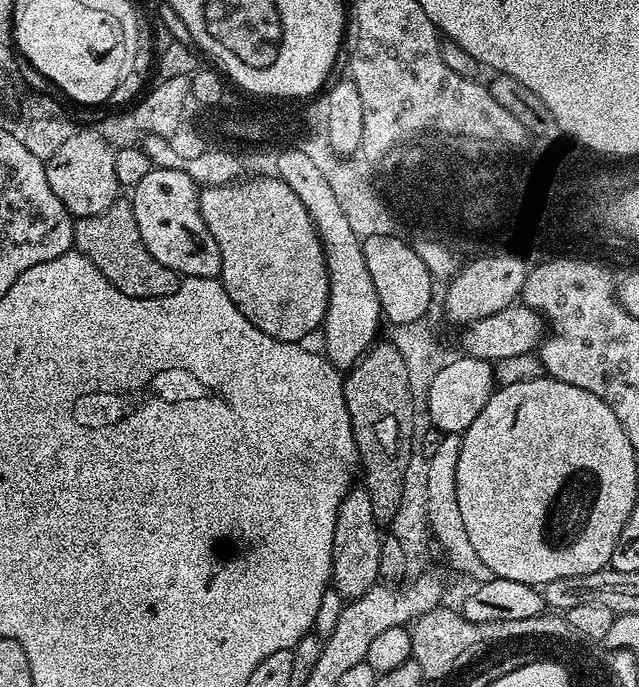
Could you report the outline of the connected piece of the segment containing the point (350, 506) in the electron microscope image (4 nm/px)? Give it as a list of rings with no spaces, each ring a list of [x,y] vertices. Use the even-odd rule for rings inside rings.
[[[362,486],[348,489],[342,506],[338,508],[338,518],[334,526],[334,550],[332,551],[331,587],[345,600],[357,600],[366,590],[375,588],[380,580],[381,525],[374,518],[374,506],[370,506],[370,494]]]

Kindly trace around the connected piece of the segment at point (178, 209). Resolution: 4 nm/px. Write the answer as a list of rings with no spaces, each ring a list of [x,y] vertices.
[[[153,166],[150,170],[150,174],[146,174],[146,178],[142,178],[142,182],[138,182],[138,186],[131,189],[130,203],[134,210],[134,222],[138,222],[138,234],[142,234],[142,242],[146,242],[146,250],[150,250],[150,254],[154,254],[154,258],[158,258],[158,262],[162,262],[162,266],[166,266],[170,270],[179,272],[181,277],[197,276],[198,278],[216,278],[219,277],[220,274],[222,254],[218,254],[218,242],[214,242],[214,234],[210,234],[210,230],[202,218],[200,193],[201,189],[195,181],[190,178],[189,174],[184,172],[183,168],[157,168]]]

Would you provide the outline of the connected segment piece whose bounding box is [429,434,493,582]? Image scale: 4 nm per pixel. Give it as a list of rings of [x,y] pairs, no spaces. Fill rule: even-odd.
[[[456,434],[445,435],[444,441],[438,446],[438,454],[430,460],[429,482],[429,513],[432,516],[432,535],[437,545],[444,547],[448,560],[464,576],[469,576],[472,582],[483,582],[492,579],[490,569],[474,554],[474,546],[470,546],[470,537],[466,534],[466,525],[462,522],[462,513],[458,507],[458,454],[460,453],[460,436]]]

